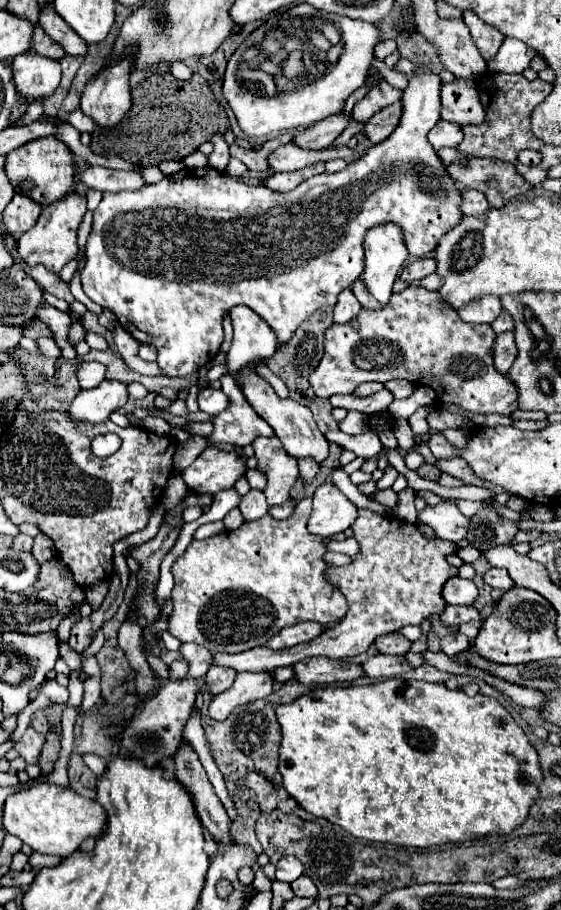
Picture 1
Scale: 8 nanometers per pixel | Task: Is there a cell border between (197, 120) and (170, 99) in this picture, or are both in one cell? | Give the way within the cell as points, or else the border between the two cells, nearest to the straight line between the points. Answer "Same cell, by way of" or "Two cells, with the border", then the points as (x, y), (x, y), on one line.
Same cell, by way of (194, 113)

